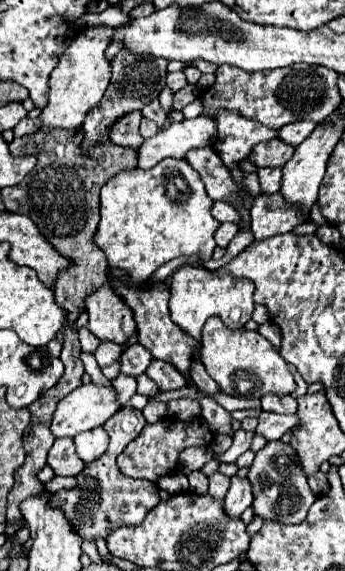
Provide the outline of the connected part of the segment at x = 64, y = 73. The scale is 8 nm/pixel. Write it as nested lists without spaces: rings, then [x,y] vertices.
[[[113,26],[87,28],[63,52],[63,56],[59,58],[59,64],[55,66],[51,80],[49,80],[49,88],[51,88],[49,102],[41,112],[43,128],[49,128],[49,126],[67,128],[67,130],[77,128],[83,124],[85,114],[93,106],[97,106],[97,102],[103,98],[103,92],[111,78],[111,62],[107,60],[105,50],[111,44],[113,36],[115,36]]]

